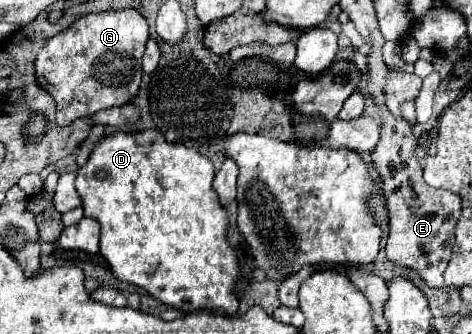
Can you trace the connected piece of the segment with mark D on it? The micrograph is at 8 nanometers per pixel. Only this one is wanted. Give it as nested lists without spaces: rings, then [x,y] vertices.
[[[121,131],[103,137],[89,161],[77,171],[75,187],[83,199],[85,217],[97,219],[101,225],[101,255],[119,281],[133,283],[157,301],[183,313],[199,309],[225,315],[237,313],[235,283],[239,279],[239,259],[227,241],[229,215],[211,187],[213,177],[213,163],[205,155],[185,145],[165,143],[159,131]]]

